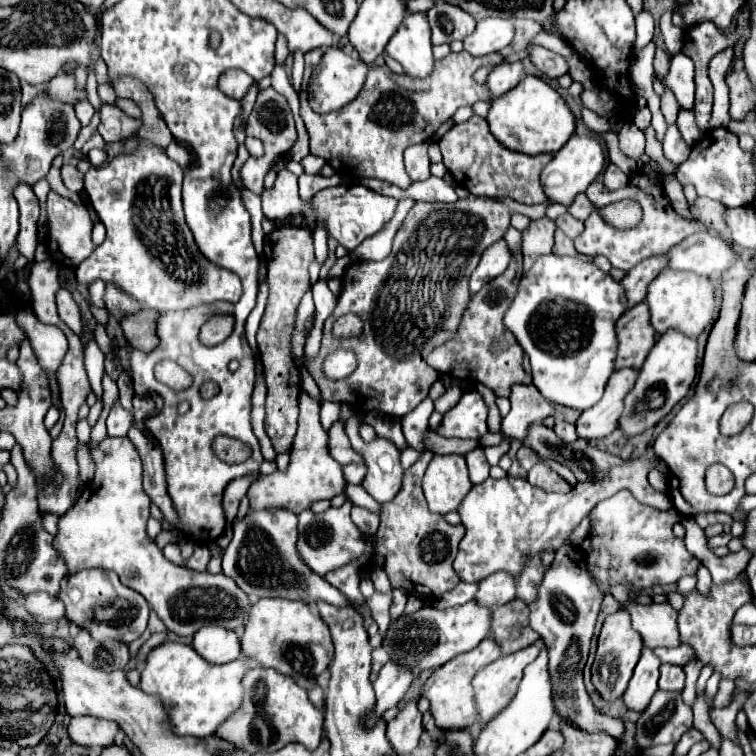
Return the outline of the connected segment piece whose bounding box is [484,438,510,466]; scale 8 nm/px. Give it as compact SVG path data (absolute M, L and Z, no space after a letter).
M504 438L506 442L504 444L500 444L500 446L488 446L488 448L484 448L484 452L486 452L486 458L488 458L488 464L490 466L496 466L498 464L498 460L500 460L500 456L502 454L506 454L508 452L508 448L510 448L510 438Z

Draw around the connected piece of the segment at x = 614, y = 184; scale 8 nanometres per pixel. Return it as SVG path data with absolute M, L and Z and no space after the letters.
M610 164L606 168L604 176L602 176L602 182L604 182L604 186L608 190L618 190L618 188L624 188L628 184L628 176L620 168L616 168L614 164Z

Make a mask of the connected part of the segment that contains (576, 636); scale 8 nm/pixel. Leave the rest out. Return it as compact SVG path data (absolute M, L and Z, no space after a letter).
M564 542L556 550L556 558L550 564L550 568L546 568L544 572L544 578L538 586L536 600L528 604L530 628L540 634L540 638L546 642L546 648L548 648L548 656L550 656L548 670L552 678L554 704L558 714L590 732L604 730L610 736L620 738L624 734L624 722L596 712L582 682L582 668L588 658L590 640L594 636L594 624L600 612L602 598L604 598L604 592L588 572L586 552L582 548L576 548Z

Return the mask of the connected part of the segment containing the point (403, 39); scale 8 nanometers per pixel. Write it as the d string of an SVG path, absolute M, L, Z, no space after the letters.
M408 14L408 20L398 28L396 36L386 46L388 56L402 64L410 78L426 78L434 72L434 56L430 42L430 26L426 14Z

